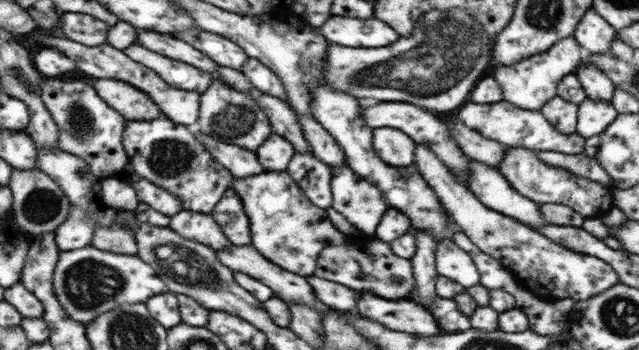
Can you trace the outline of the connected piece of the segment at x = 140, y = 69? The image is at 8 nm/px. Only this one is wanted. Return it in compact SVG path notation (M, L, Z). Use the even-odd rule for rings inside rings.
M35 31L33 40L37 40L43 46L49 48L57 48L61 52L65 52L71 60L75 60L77 68L83 70L85 74L91 76L99 76L105 79L117 79L121 82L127 82L131 86L138 88L151 97L151 100L160 108L160 112L165 114L166 118L176 122L177 124L186 125L194 128L195 122L198 120L200 107L200 93L197 91L185 91L179 88L171 88L155 71L129 60L123 51L119 52L117 48L113 48L110 44L100 44L97 48L89 48L83 46L79 42L67 40L67 38L55 38L55 36L45 36Z

